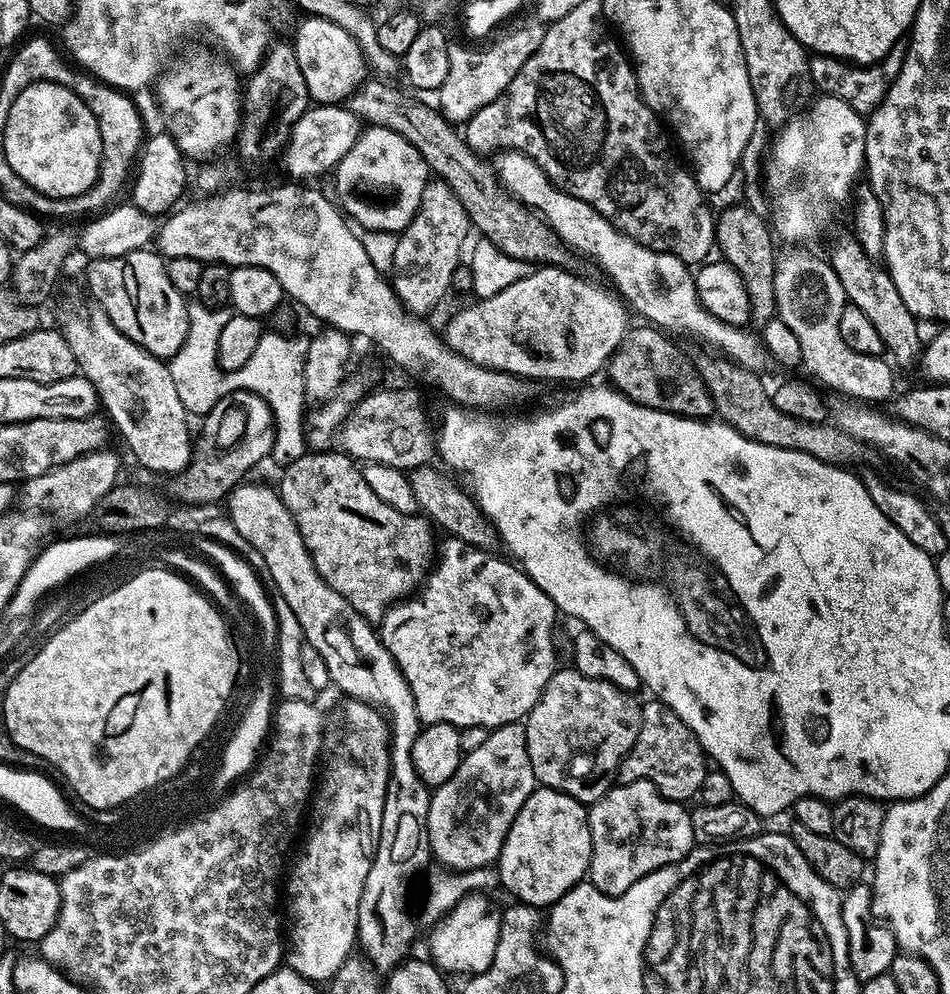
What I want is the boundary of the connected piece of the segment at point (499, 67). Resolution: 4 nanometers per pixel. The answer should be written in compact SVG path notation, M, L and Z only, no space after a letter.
M510 34L502 35L500 40L484 50L470 50L456 43L456 40L449 41L449 73L436 91L436 104L445 120L454 126L463 125L482 106L496 101L536 48L536 42L524 42L524 46L520 46L520 42L512 42Z

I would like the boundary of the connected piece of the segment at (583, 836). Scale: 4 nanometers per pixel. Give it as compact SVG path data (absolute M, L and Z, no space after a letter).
M537 786L529 791L526 802L520 804L518 818L512 820L510 830L504 833L502 850L498 861L498 880L510 895L521 904L528 904L537 910L547 909L558 903L573 886L587 877L590 866L590 826L588 825L588 808L570 794L556 788Z

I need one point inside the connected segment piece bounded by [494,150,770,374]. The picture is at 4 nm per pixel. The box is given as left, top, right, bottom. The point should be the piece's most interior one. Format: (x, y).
(659, 286)

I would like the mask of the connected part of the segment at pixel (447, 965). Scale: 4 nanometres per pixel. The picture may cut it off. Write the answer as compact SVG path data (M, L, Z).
M469 894L456 903L455 908L443 913L440 921L432 928L428 936L428 948L432 951L431 963L445 973L468 972L472 974L477 971L476 948L491 950L495 948L500 933L499 911L492 909L489 897L484 894Z

